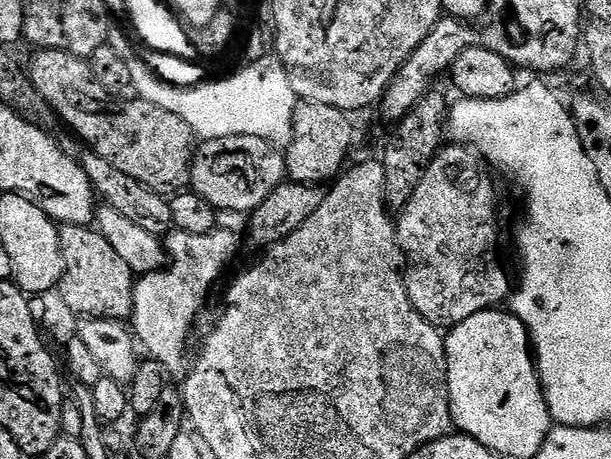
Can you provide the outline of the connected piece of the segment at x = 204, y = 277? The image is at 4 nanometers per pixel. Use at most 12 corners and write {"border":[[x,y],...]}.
{"border":[[173,230],[166,266],[135,280],[130,327],[155,362],[188,330],[235,237]]}

